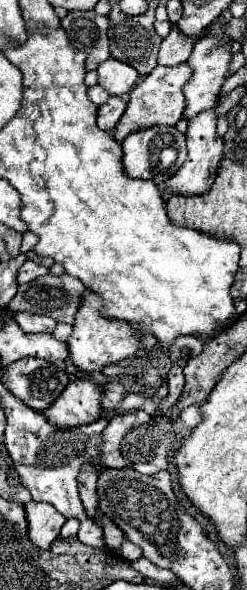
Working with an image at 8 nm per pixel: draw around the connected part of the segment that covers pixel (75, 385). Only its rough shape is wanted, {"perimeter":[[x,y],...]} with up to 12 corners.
{"perimeter":[[76,379],[44,415],[60,427],[100,419],[102,385]]}

